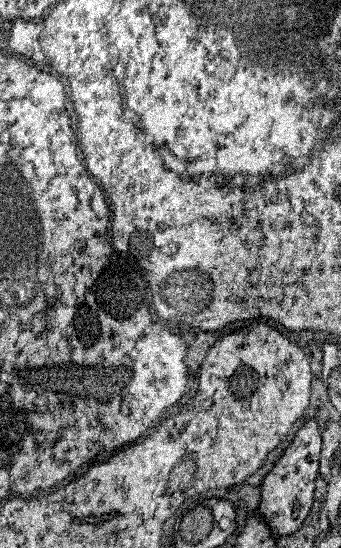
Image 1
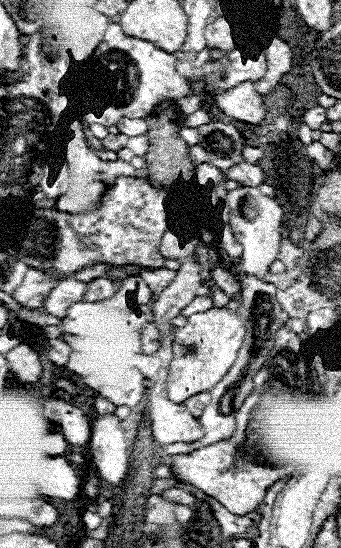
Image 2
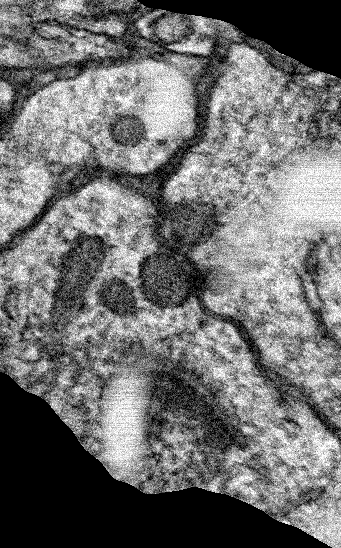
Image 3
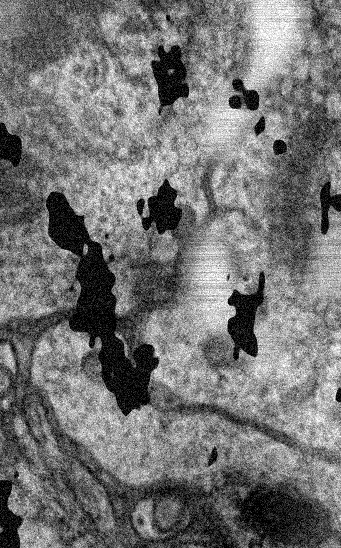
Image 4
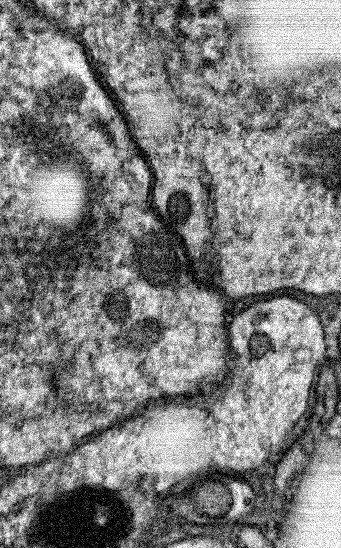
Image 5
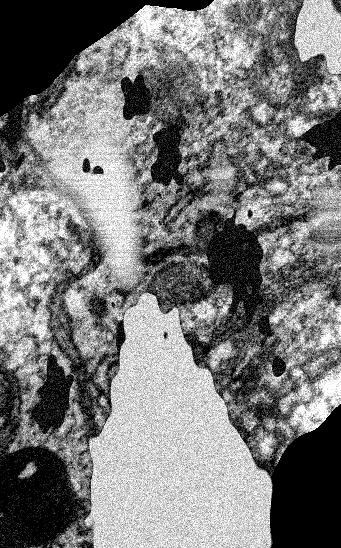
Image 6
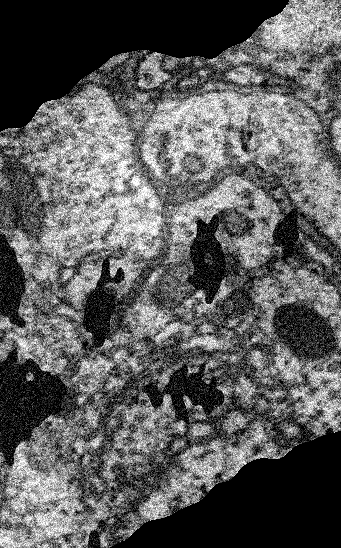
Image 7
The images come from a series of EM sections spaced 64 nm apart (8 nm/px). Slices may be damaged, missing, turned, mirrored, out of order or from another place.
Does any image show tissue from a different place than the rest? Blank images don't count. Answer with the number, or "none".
2

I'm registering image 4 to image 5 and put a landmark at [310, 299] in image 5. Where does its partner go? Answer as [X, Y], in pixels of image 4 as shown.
[46, 322]

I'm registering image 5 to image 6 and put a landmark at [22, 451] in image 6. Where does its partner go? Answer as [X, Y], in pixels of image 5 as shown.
[128, 508]

